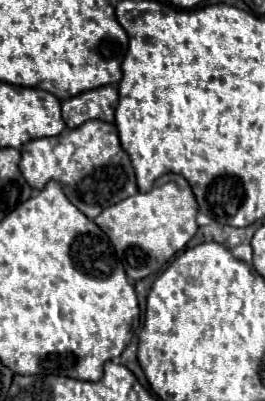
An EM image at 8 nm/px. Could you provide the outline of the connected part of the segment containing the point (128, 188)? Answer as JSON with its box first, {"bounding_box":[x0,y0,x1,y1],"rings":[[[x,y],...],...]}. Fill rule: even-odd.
{"bounding_box":[20,120,138,220],"rings":[[[88,120],[86,124],[64,130],[52,138],[30,140],[22,146],[20,170],[24,170],[26,182],[36,190],[42,190],[48,180],[60,182],[66,198],[92,220],[104,208],[138,192],[134,168],[120,146],[116,126],[102,120]]]}

